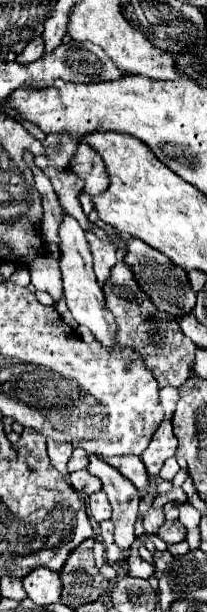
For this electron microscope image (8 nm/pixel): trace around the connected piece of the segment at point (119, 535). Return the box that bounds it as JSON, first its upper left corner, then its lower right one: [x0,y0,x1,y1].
[87,455,139,551]

